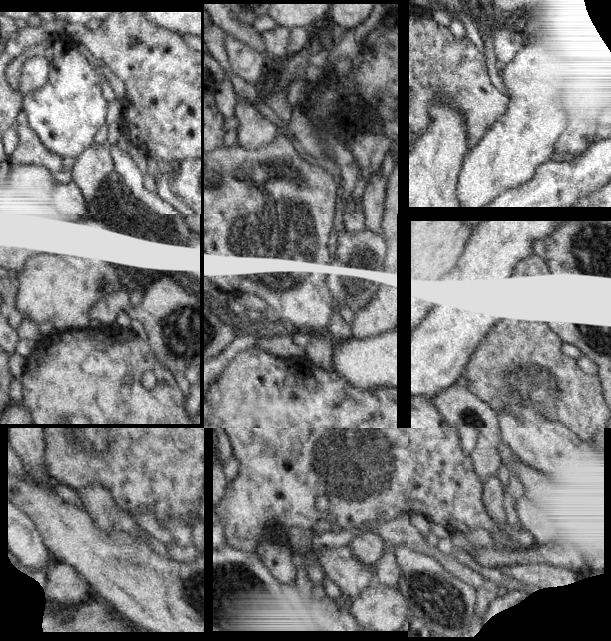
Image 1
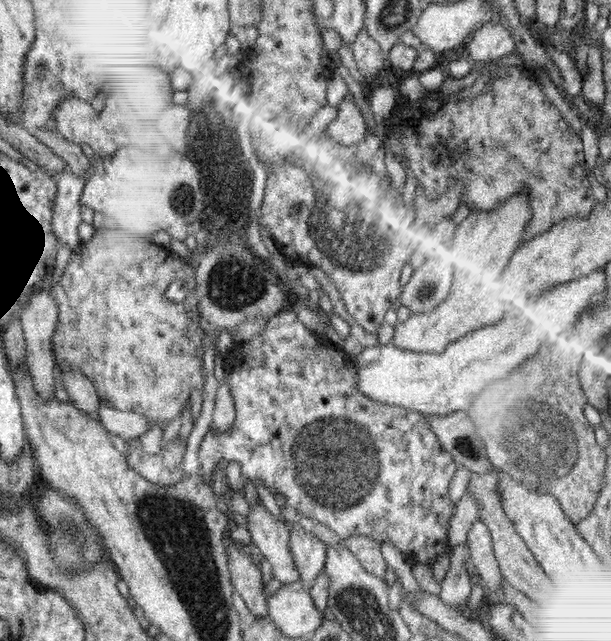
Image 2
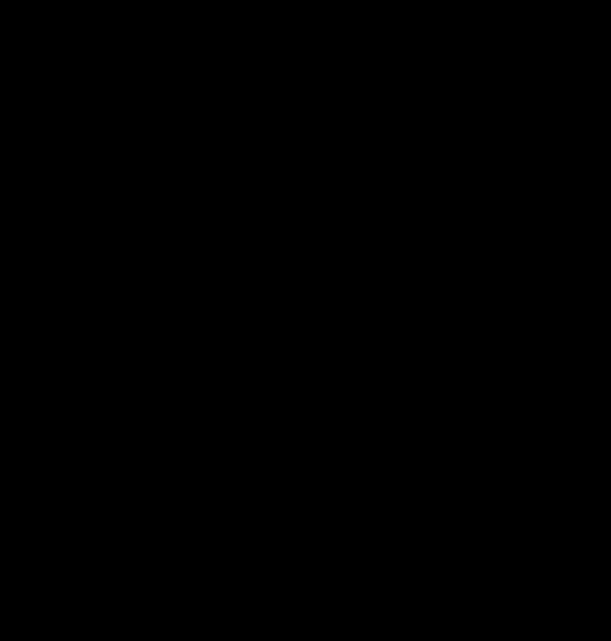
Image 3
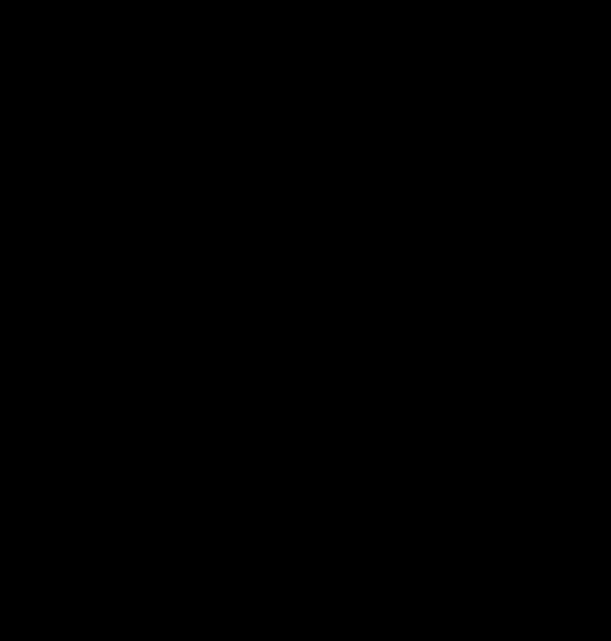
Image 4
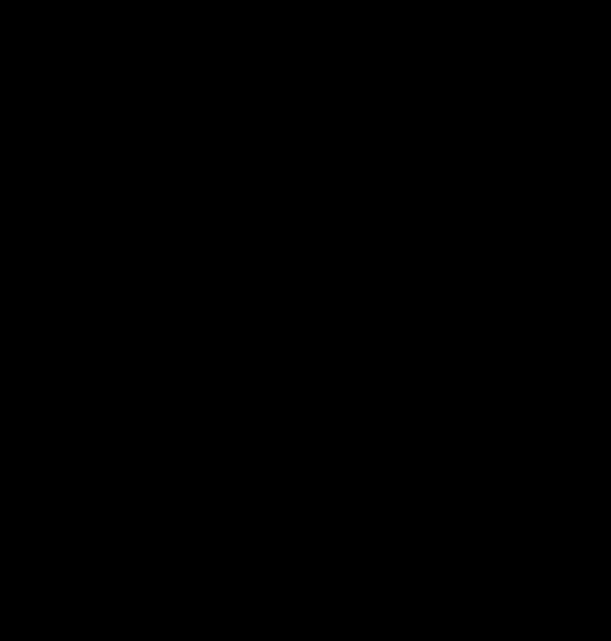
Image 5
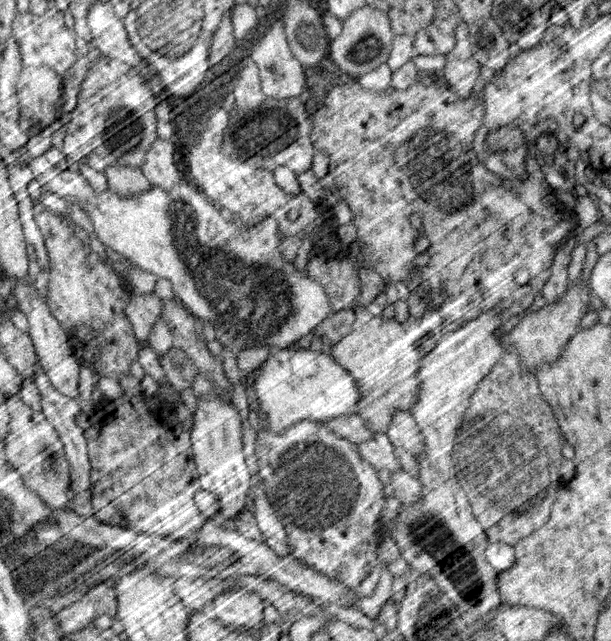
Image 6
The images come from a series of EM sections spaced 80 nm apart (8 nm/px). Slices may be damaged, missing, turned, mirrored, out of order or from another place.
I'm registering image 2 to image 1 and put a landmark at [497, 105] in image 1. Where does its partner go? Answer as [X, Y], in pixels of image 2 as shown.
[582, 191]

